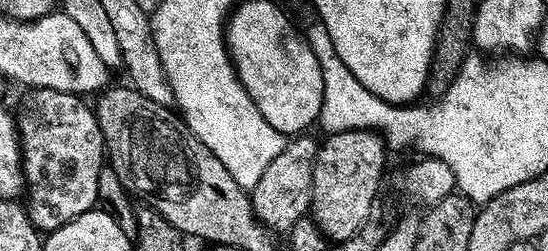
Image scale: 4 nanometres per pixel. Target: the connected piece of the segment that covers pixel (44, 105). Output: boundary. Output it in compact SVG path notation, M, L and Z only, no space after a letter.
M31 89L27 102L23 105L23 114L18 114L19 140L22 142L22 166L25 189L30 195L29 216L31 224L44 234L56 233L81 215L92 212L100 204L99 188L101 175L108 156L107 142L95 117L94 108L86 105L82 96L74 93L62 93L56 89Z

